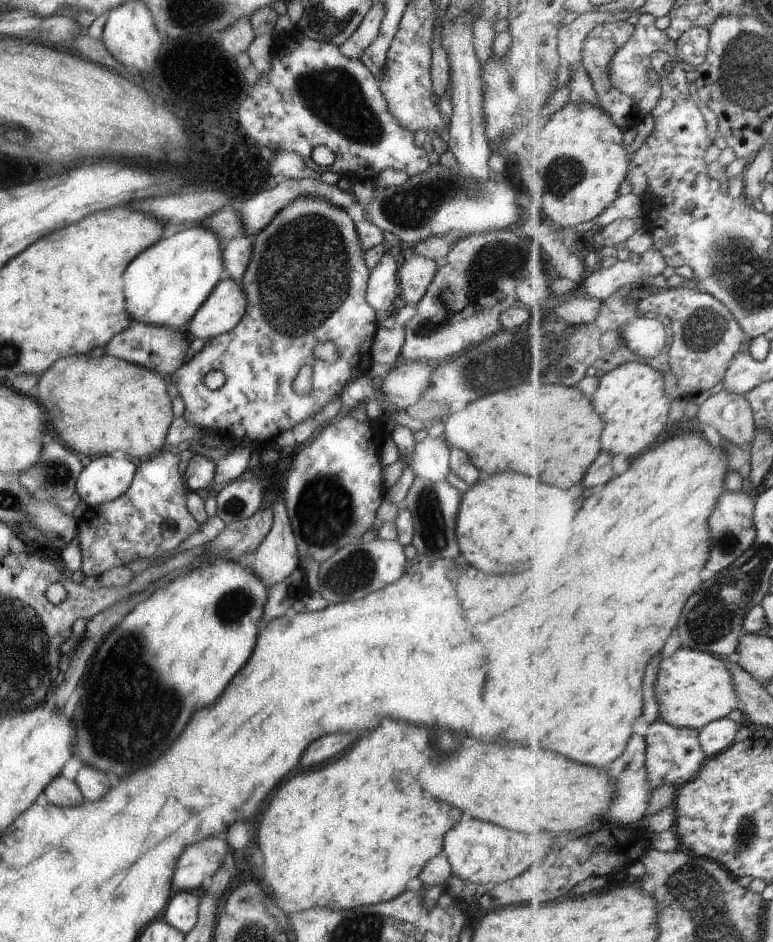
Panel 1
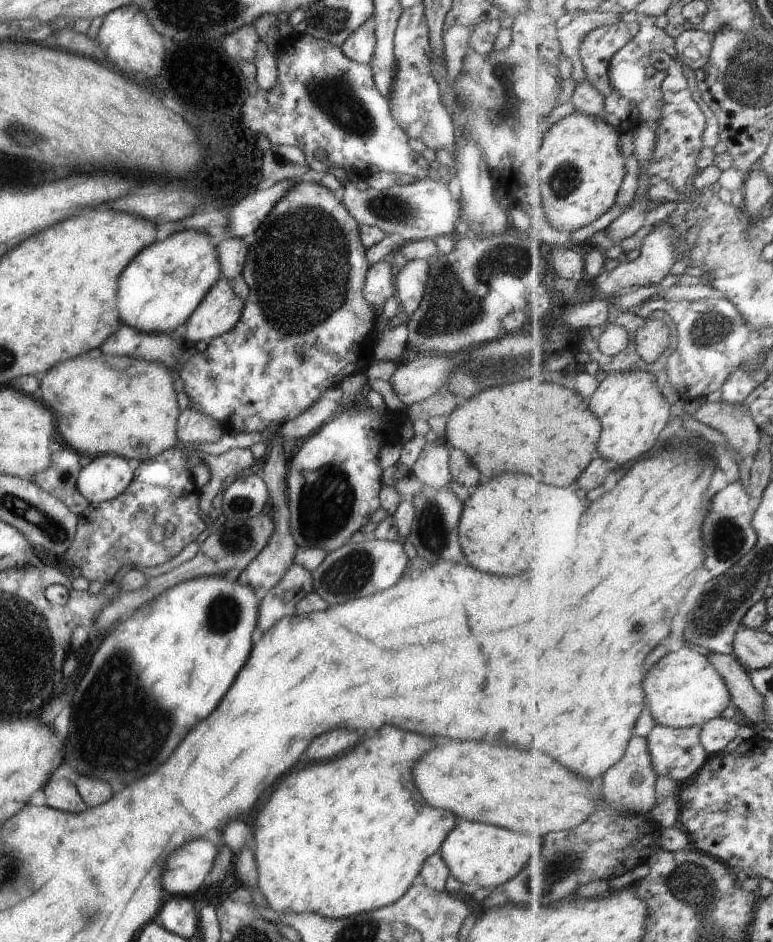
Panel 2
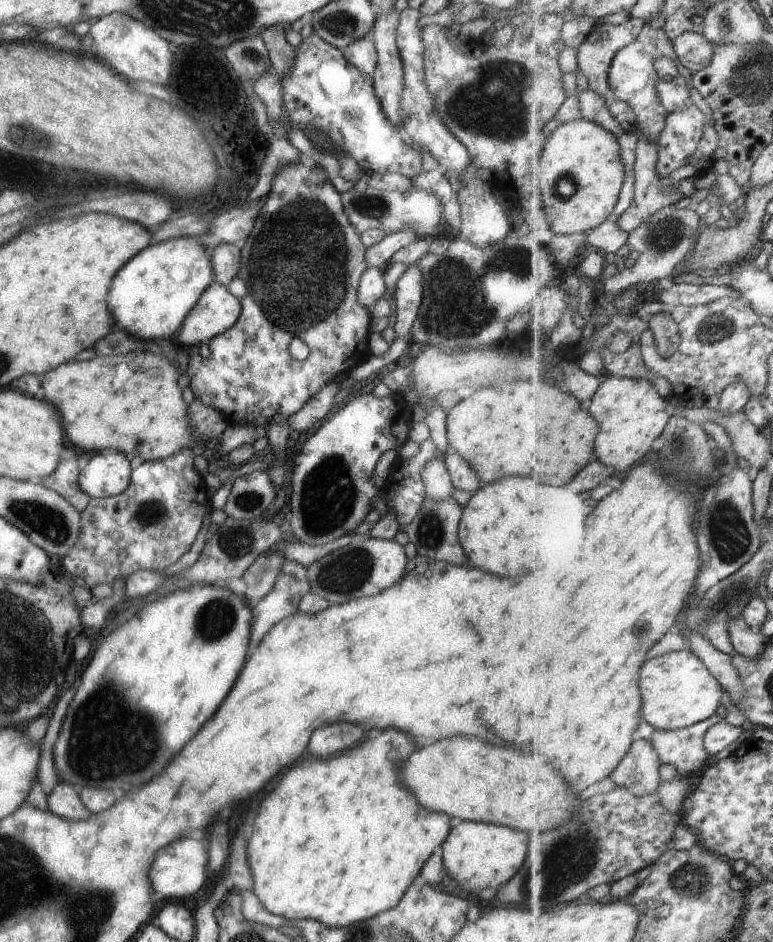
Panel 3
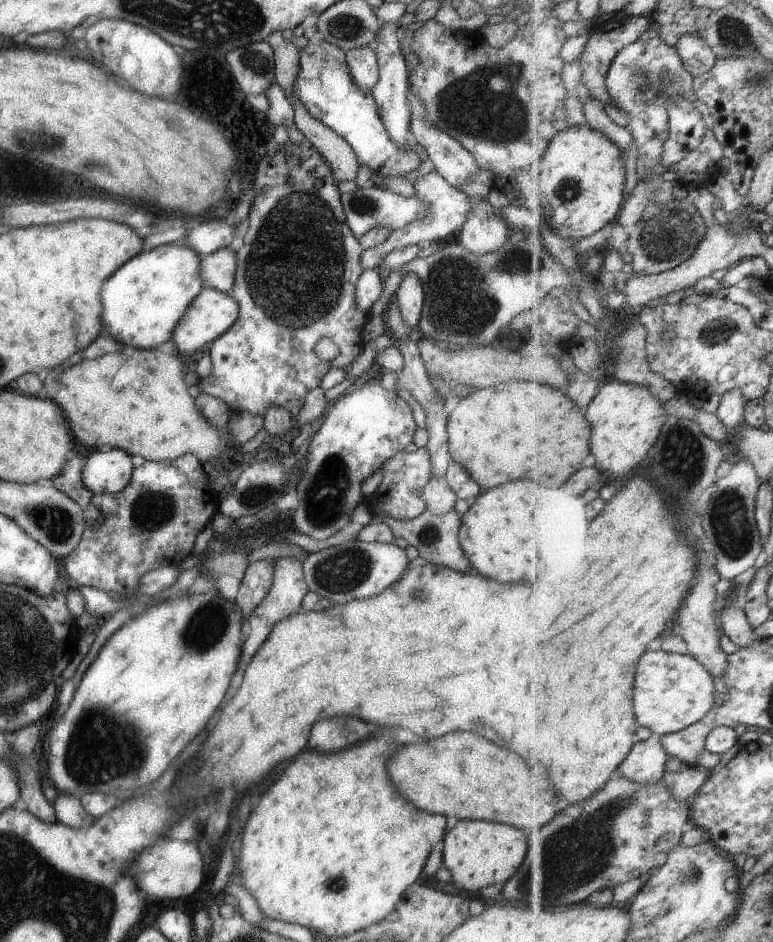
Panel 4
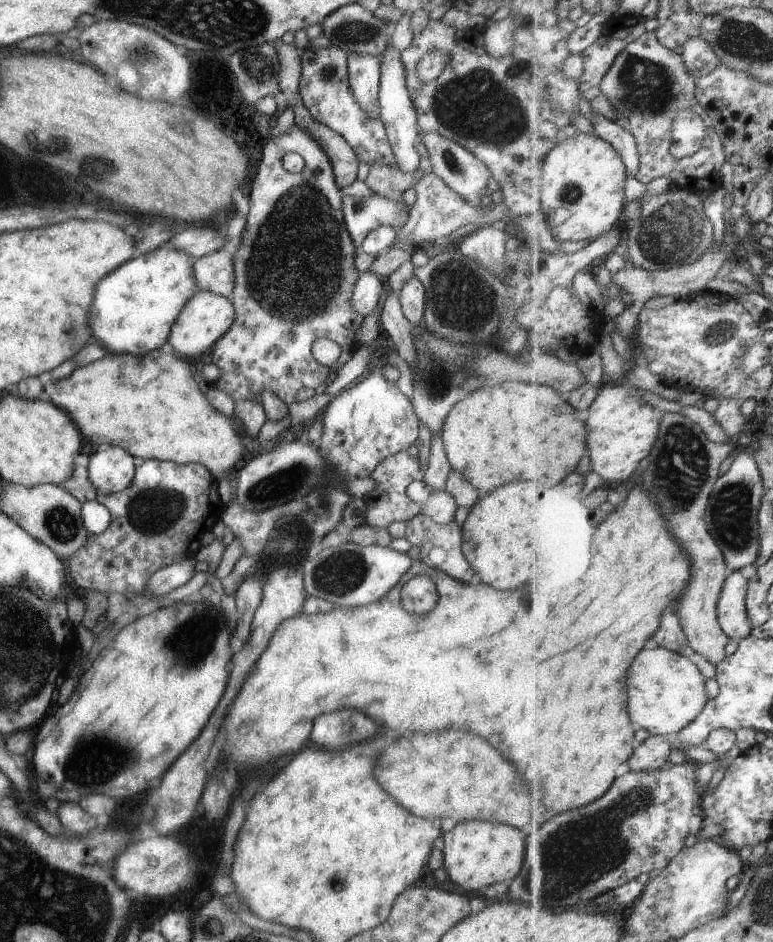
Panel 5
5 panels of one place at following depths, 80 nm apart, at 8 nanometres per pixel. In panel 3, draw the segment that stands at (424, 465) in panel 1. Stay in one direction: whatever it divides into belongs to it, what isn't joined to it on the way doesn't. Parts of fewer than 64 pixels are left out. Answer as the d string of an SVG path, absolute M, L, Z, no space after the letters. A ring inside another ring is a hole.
M435 454L431 460L425 462L420 475L425 496L435 500L444 500L445 497L451 495L454 488L441 455Z

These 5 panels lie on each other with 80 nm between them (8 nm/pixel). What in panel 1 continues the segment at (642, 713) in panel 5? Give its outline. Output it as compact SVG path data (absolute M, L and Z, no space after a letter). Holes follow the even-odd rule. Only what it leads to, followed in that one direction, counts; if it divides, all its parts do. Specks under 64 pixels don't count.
M681 646L671 657L661 660L654 692L659 718L681 728L702 729L710 722L741 710L733 673L724 659L689 647Z

